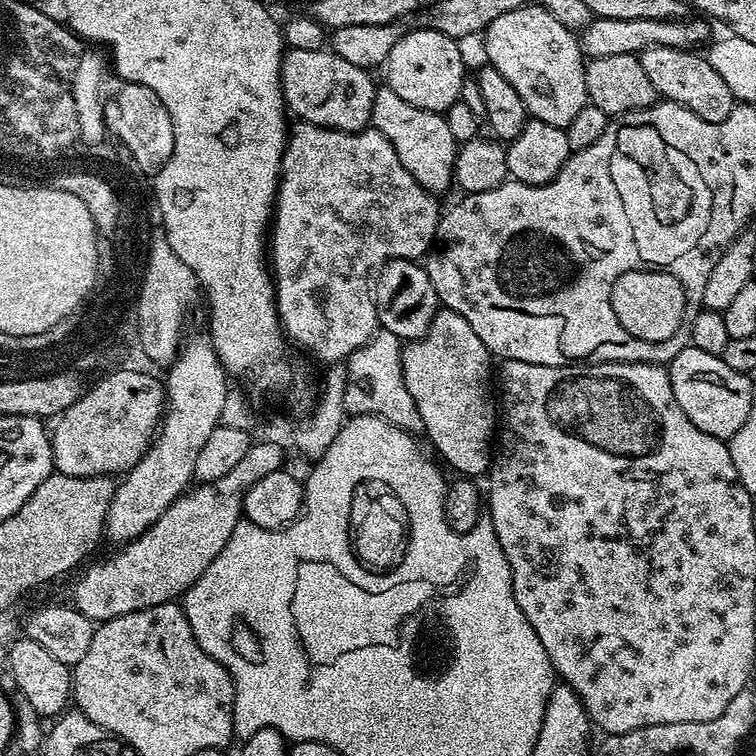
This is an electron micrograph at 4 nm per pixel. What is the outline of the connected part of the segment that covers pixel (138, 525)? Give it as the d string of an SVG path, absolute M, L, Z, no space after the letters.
M200 334L190 338L188 336L179 355L166 373L168 373L166 403L160 427L146 455L117 483L116 497L110 502L110 510L106 514L104 535L109 541L112 539L113 545L116 546L123 546L129 544L131 540L137 540L146 529L154 526L154 522L158 522L158 518L162 518L162 514L166 514L168 507L179 496L189 491L194 480L194 462L203 444L210 439L210 434L214 434L214 430L220 427L219 415L222 414L222 406L225 405L230 380L207 335Z

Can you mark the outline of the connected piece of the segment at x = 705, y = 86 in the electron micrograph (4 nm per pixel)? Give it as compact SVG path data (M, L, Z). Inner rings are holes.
M650 46L650 50L639 53L639 58L642 70L646 70L650 77L657 97L678 106L686 106L686 110L698 114L698 118L711 124L721 124L730 118L734 107L732 91L730 86L726 86L726 81L714 71L714 66L710 66L707 55L687 48Z

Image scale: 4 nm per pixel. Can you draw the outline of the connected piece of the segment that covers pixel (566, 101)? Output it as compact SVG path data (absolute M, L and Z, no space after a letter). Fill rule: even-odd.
M526 2L518 10L498 14L498 18L494 18L494 22L490 22L490 26L484 29L482 39L484 52L488 55L487 63L494 70L498 70L498 74L502 74L502 78L506 78L510 86L514 86L531 119L550 122L550 126L567 129L568 124L574 122L578 110L590 103L584 73L586 57L577 33L562 26L562 22L558 22L558 18L554 18L554 14L550 14L550 10L546 10L543 3Z

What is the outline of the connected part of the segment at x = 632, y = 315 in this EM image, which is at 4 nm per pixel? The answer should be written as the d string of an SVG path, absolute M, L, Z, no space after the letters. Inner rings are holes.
M652 269L627 271L614 282L610 294L615 317L628 334L643 341L660 342L673 339L688 310L685 289L673 275Z

